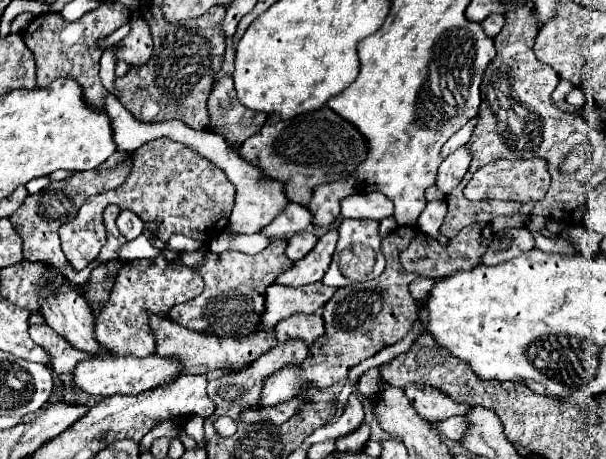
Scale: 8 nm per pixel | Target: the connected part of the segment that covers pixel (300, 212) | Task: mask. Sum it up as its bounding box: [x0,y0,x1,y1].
[261,203,313,239]

